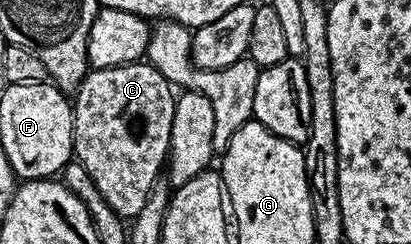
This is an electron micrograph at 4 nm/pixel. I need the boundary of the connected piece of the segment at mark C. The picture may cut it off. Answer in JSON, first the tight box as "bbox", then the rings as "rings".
{"bbox":[73,62,175,218],"rings":[[[148,62],[90,71],[75,89],[73,155],[91,174],[99,194],[123,218],[143,210],[143,202],[167,164],[175,92],[163,73]]]}

